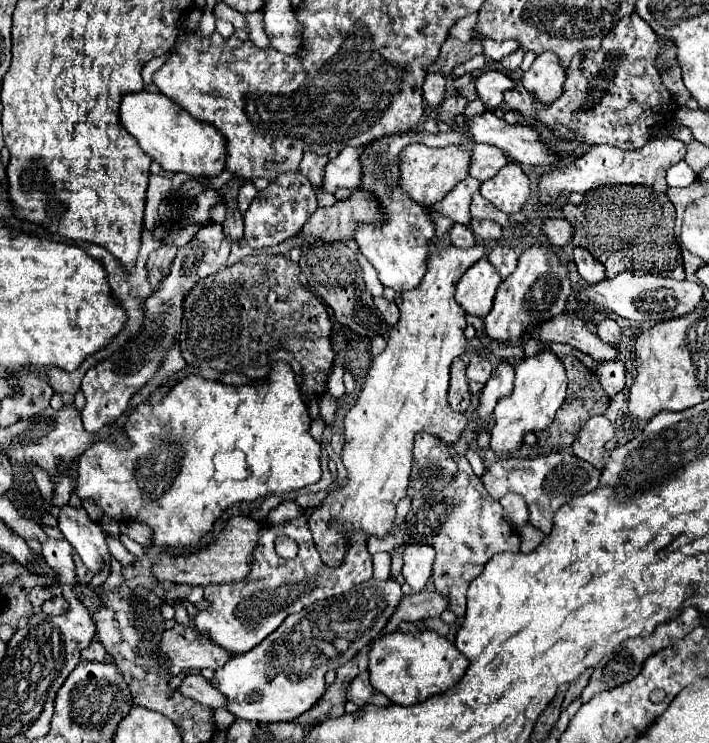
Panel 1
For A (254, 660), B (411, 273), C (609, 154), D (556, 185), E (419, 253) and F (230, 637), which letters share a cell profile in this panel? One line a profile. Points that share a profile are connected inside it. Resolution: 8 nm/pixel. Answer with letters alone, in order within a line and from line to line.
A
B E
C D
F

